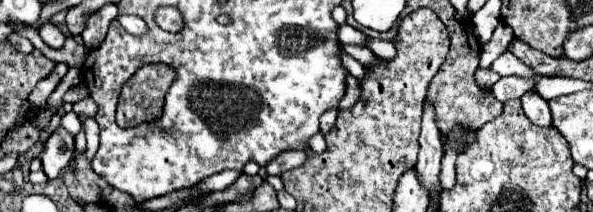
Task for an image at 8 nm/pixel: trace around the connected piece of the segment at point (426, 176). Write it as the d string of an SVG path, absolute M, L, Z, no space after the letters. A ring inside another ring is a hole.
M425 101L423 105L423 125L421 125L421 151L419 151L419 161L415 169L419 171L419 177L423 185L429 189L429 193L439 189L439 163L443 157L443 143L441 143L441 133L435 121L435 107L431 107L431 101Z

